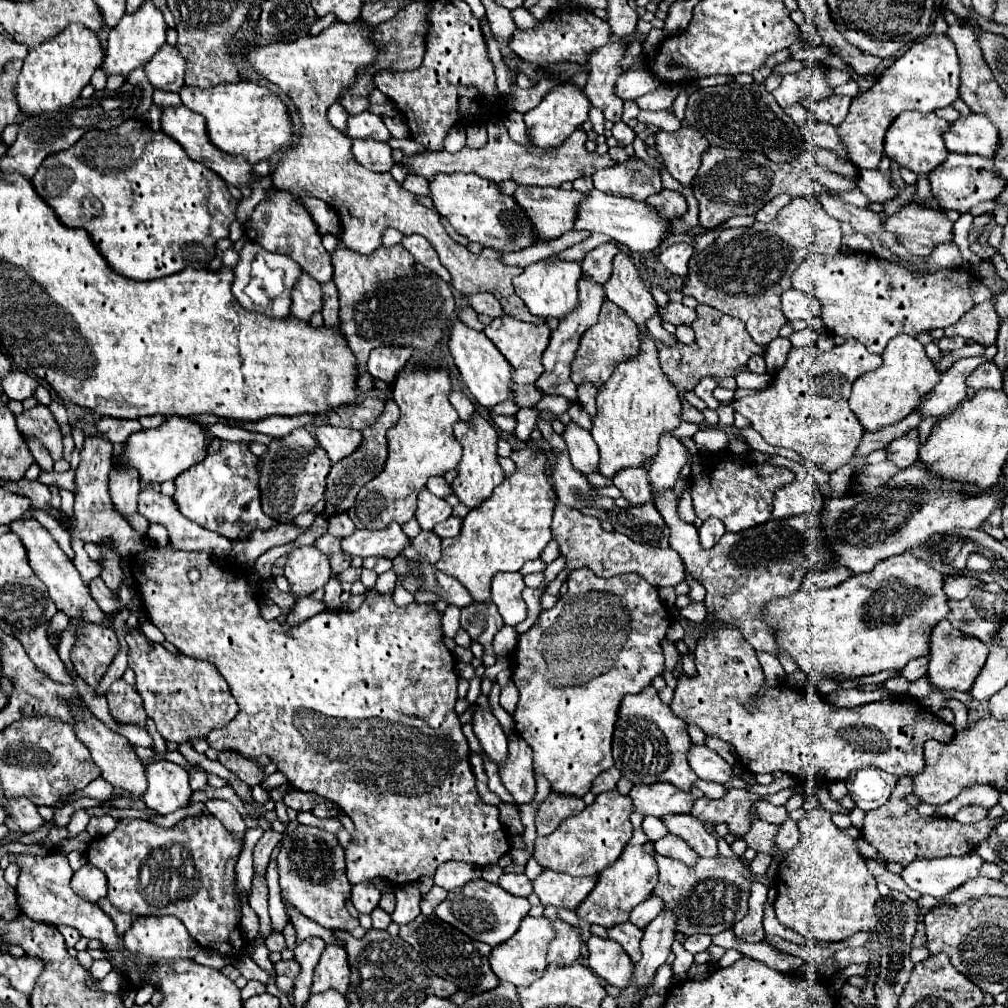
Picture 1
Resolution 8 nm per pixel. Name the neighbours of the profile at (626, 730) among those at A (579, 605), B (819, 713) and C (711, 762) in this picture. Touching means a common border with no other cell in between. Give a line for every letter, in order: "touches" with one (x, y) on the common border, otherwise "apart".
A: touches (617, 720)
B: touches (676, 714)
C: touches (688, 762)

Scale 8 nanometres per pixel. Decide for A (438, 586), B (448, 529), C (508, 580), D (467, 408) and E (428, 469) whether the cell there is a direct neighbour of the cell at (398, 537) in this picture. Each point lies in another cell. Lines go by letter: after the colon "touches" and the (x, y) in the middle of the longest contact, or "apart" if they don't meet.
A: touches (402, 551)
B: apart
C: apart
D: apart
E: touches (381, 528)

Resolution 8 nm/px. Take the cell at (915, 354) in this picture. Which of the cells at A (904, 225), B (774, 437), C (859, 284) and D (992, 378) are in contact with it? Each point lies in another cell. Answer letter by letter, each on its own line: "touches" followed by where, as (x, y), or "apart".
A: apart
B: touches (851, 390)
C: touches (894, 337)
D: apart

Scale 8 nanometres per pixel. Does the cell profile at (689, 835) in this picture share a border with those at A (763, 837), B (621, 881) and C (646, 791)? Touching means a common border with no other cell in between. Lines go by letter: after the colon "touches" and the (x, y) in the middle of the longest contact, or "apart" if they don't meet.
A: apart
B: apart
C: touches (675, 813)

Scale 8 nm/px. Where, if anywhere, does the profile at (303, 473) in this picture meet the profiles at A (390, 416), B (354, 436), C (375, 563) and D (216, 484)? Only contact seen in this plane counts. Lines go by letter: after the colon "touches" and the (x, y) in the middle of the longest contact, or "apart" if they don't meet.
A: touches (325, 481)
B: touches (321, 446)
C: apart
D: touches (259, 494)

